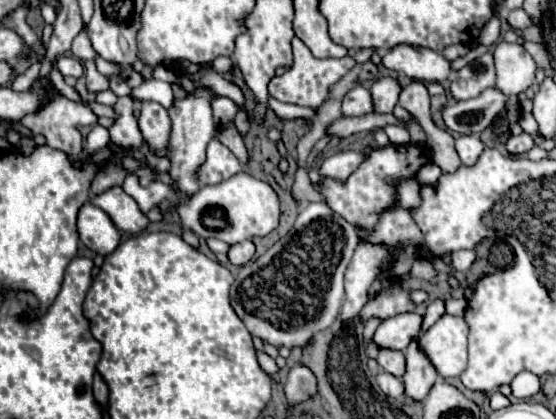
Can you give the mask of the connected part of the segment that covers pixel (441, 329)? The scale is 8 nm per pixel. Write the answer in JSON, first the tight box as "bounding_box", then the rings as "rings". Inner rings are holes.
{"bounding_box":[421,314,469,378],"rings":[[[443,314],[425,334],[421,334],[421,350],[425,350],[441,378],[459,376],[465,370],[467,334],[469,326],[465,318],[451,314]]]}

